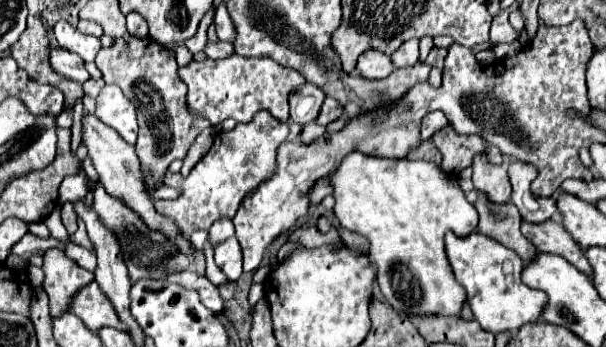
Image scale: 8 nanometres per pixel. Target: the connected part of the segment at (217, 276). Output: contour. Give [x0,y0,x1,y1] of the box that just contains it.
[204,245,228,285]

